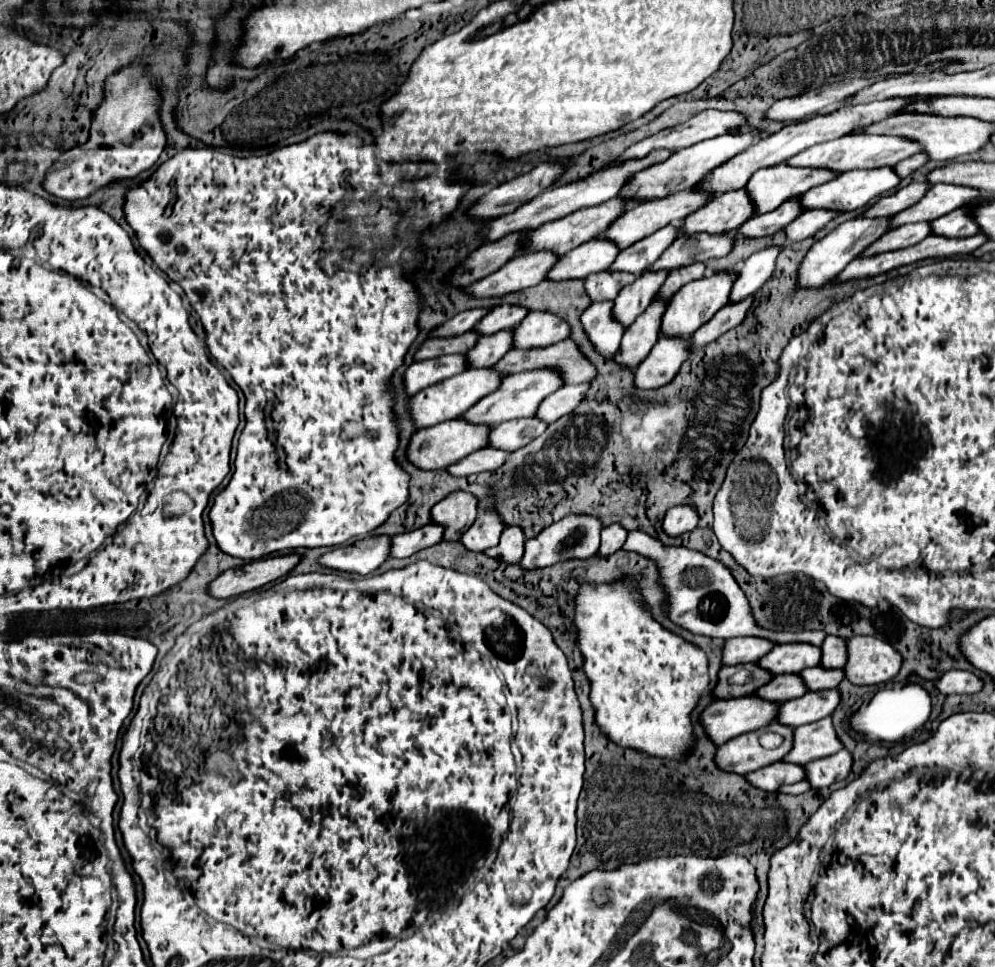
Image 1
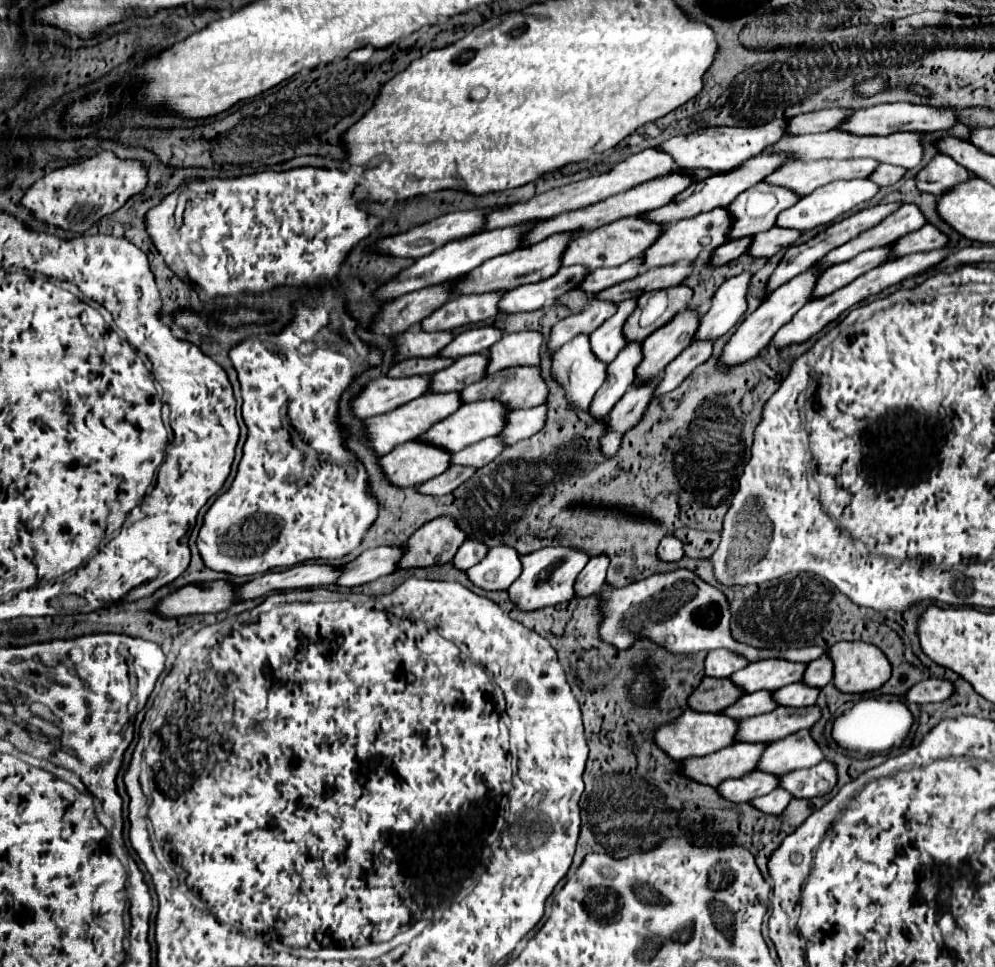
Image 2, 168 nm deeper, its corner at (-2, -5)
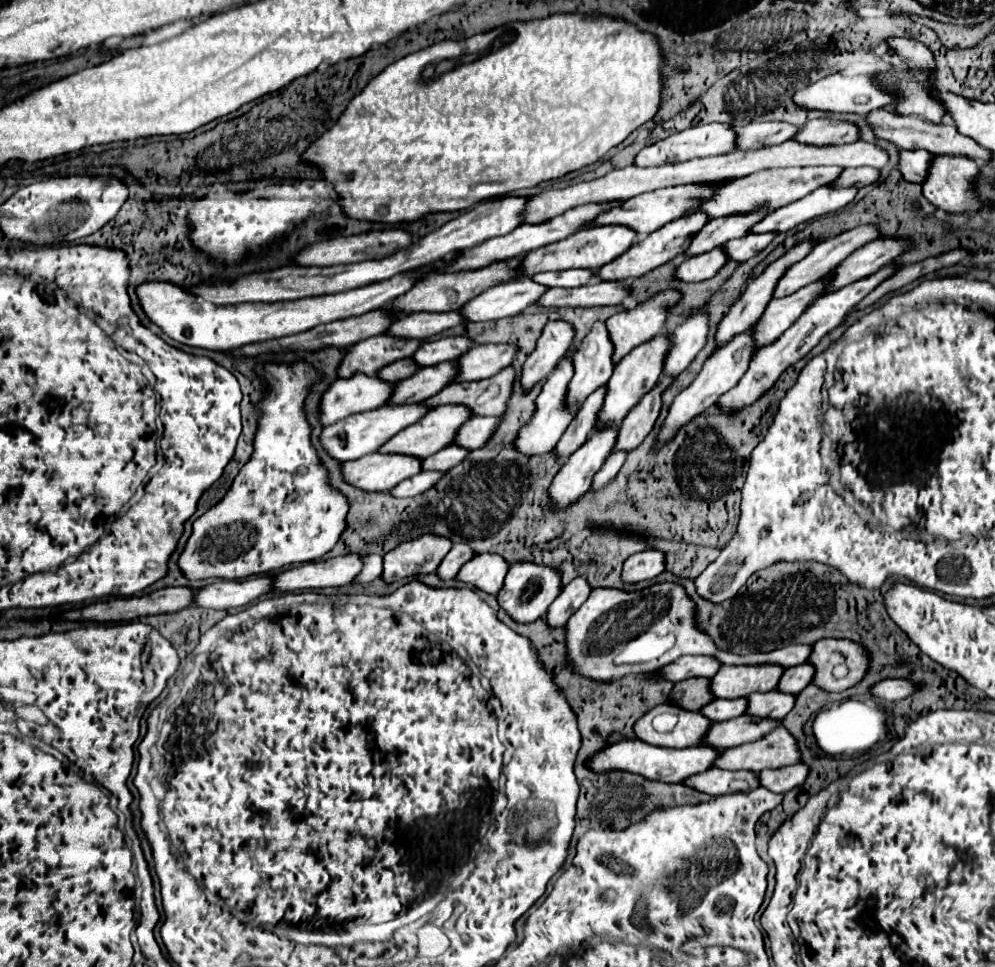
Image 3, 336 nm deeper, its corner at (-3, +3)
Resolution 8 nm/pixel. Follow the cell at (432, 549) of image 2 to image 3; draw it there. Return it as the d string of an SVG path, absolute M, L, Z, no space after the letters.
M420 537L416 541L406 541L398 545L392 553L384 555L384 573L382 579L386 583L400 581L404 577L418 577L426 573L434 573L452 543L442 537Z

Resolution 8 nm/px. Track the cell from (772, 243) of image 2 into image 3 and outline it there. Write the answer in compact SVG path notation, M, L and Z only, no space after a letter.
M762 233L762 235L744 235L740 239L732 239L724 245L724 253L728 259L732 261L746 261L748 257L760 253L772 239L776 237L776 233Z

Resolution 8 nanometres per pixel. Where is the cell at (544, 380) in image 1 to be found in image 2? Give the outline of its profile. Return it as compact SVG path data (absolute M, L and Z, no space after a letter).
M485 399L485 401L473 401L473 403L465 403L463 409L455 411L451 417L439 421L439 425L435 425L435 429L429 429L425 433L425 437L419 437L421 441L431 441L433 445L443 445L443 449L447 451L459 451L467 445L473 445L485 437L497 435L505 429L507 425L507 417L509 417L511 409L507 409L499 399Z

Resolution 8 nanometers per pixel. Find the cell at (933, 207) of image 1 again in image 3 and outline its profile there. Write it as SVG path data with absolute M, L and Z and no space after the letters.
M862 225L862 227L856 227L852 231L846 231L844 235L840 233L836 237L830 237L830 239L814 245L814 249L802 261L798 261L798 263L794 263L794 265L790 265L786 269L786 273L776 283L776 289L774 289L774 295L772 297L780 299L780 297L786 297L786 295L796 293L798 289L810 285L814 281L820 281L820 277L826 277L832 271L832 265L836 265L836 261L848 257L848 253L854 253L860 245L866 245L868 241L874 241L874 239L878 239L878 229L874 225Z

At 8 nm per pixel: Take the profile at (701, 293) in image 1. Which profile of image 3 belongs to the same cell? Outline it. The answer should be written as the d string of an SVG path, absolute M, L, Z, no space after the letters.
M662 333L660 337L654 337L652 341L648 341L648 345L636 347L632 353L628 353L628 357L624 357L624 361L620 361L614 367L610 381L606 383L604 403L596 417L596 429L620 425L624 421L624 417L628 415L628 411L648 393L648 389L656 387L658 377L662 375L660 361L664 361L664 353L668 353L668 335L666 333Z

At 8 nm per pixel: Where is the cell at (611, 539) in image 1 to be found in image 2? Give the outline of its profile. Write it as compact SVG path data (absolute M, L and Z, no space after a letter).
M607 553L591 557L575 581L575 593L579 597L587 597L591 593L597 593L601 589L601 585L605 583L607 567L609 567L609 555Z

